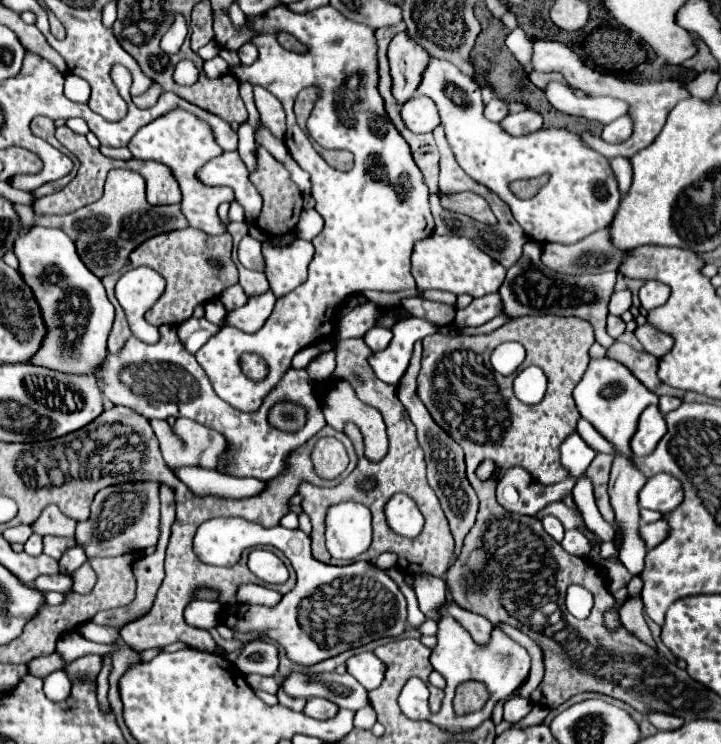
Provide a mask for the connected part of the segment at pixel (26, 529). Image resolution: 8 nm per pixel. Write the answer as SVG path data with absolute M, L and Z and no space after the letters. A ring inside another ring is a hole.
M19 525L6 529L2 535L10 544L24 544L32 533L33 532L30 526Z

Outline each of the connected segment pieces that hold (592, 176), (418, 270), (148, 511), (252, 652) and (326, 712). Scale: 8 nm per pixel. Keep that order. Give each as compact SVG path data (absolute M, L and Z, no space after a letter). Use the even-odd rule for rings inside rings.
M431 58L431 64L427 66L425 74L423 74L423 82L417 88L417 94L429 96L441 114L441 124L445 128L445 136L447 142L455 154L457 164L479 184L487 186L489 190L493 190L503 202L509 204L515 220L521 224L521 228L537 242L561 242L561 244L575 244L579 240L583 240L585 236L597 232L599 228L607 226L607 222L611 222L615 213L619 208L619 188L617 188L617 180L613 176L613 170L609 166L609 160L605 156L601 156L599 152L591 150L579 134L573 134L569 130L563 128L541 128L537 132L525 134L525 136L511 136L503 130L501 124L489 122L483 116L483 100L481 100L481 88L477 82L473 82L473 78L465 76L459 68L455 68L453 64L445 62L445 60L435 60ZM549 174L547 184L529 200L519 200L517 196L513 196L513 192L509 190L509 184L513 180L527 180L527 178L537 178Z
M433 234L415 242L413 254L413 278L417 282L419 294L423 290L445 290L453 294L471 294L473 298L497 292L505 280L505 268L495 262L487 252L477 248L475 242L461 236L439 236Z
M133 482L105 486L95 494L91 506L91 520L77 522L75 540L85 550L87 558L95 556L119 556L125 552L145 550L147 546L157 546L159 542L160 498L157 482L137 482L137 494ZM145 500L145 502L137 502ZM141 506L145 506L144 509Z
M255 640L241 652L237 660L237 668L245 674L261 674L261 676L275 676L279 666L277 648L273 642Z
M313 698L303 708L303 714L305 716L317 718L317 720L329 720L337 712L339 712L339 706L333 704L333 702L329 702L329 700L325 700L325 698Z

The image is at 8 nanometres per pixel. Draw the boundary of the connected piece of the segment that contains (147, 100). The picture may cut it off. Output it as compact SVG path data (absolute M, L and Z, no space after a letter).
M155 82L147 92L143 92L141 96L135 96L133 102L135 102L135 106L139 106L139 108L149 108L151 104L155 104L155 100L159 98L161 92L163 92L163 88Z

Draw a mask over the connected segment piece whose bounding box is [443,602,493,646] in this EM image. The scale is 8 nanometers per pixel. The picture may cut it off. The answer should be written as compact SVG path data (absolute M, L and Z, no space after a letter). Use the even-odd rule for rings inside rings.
M455 602L445 604L443 610L445 610L445 614L455 616L455 620L459 620L459 622L467 628L467 632L471 634L471 638L473 638L479 646L485 646L485 644L489 642L493 624L491 624L487 618L483 618L483 616L479 616L479 614L473 614L473 612L467 612L467 610L459 608Z

